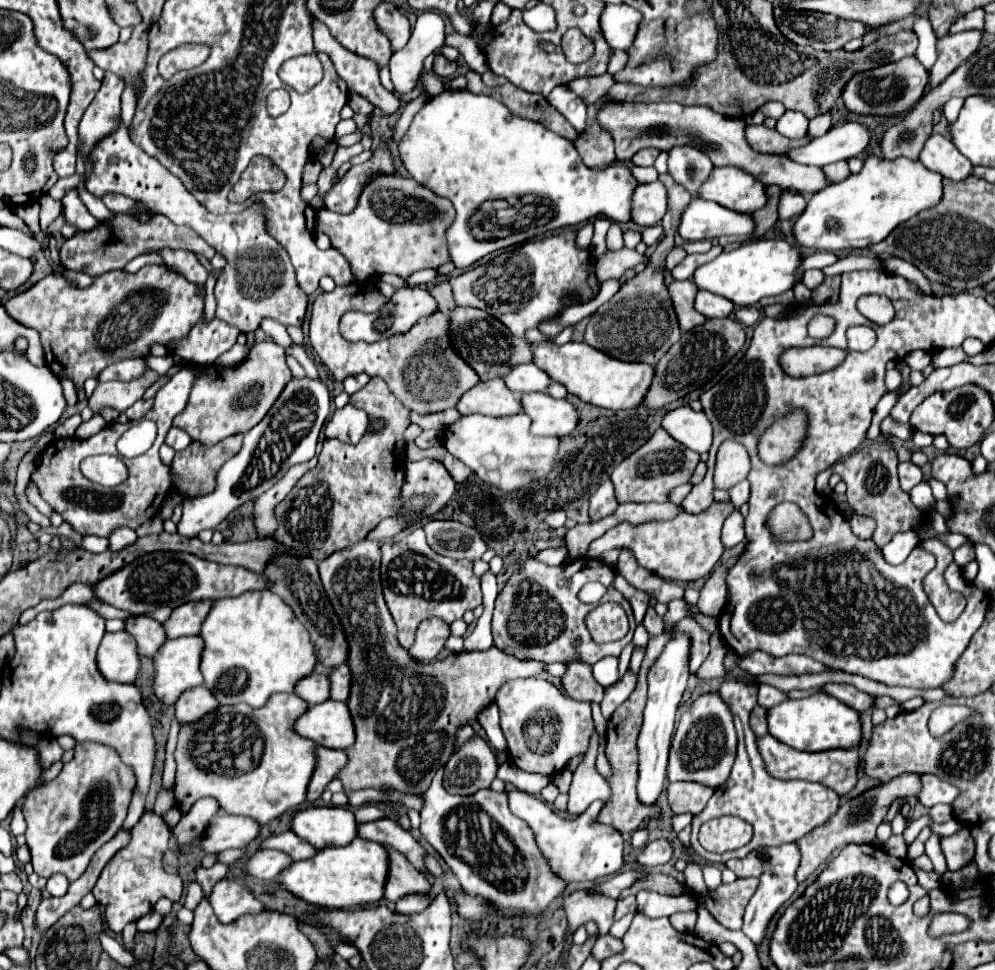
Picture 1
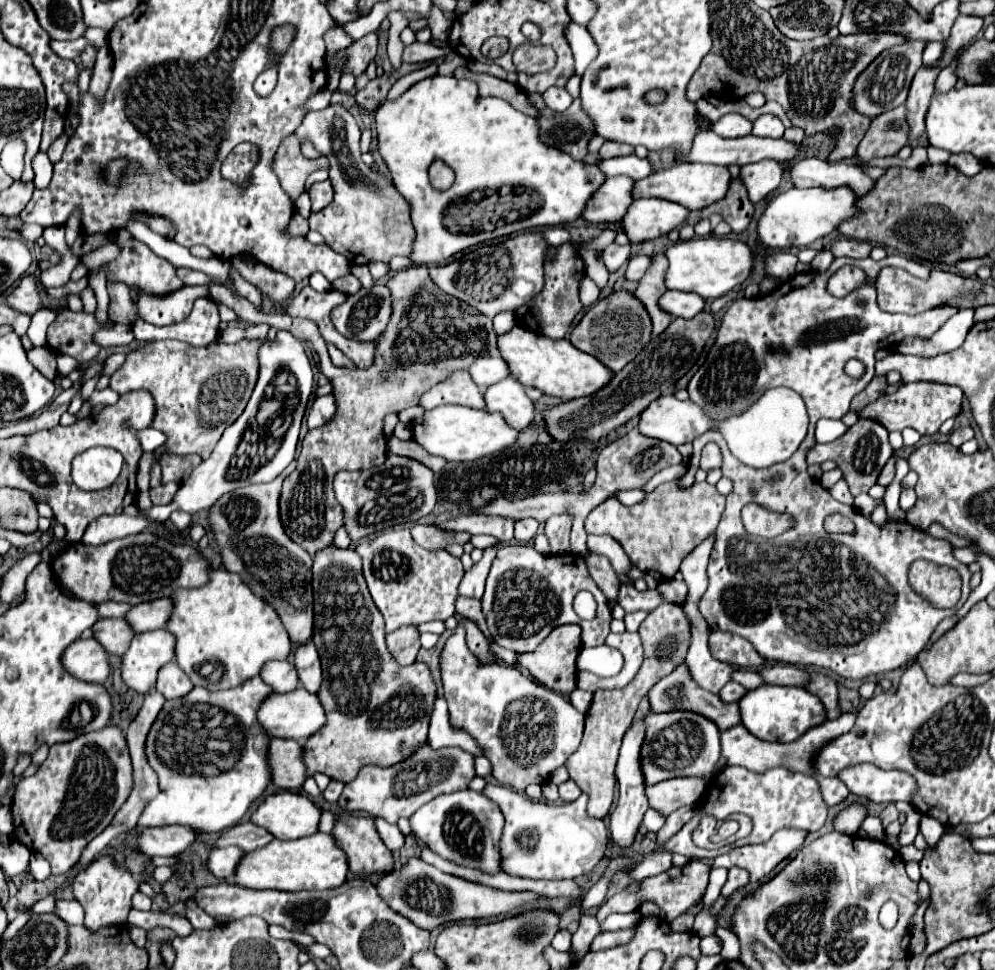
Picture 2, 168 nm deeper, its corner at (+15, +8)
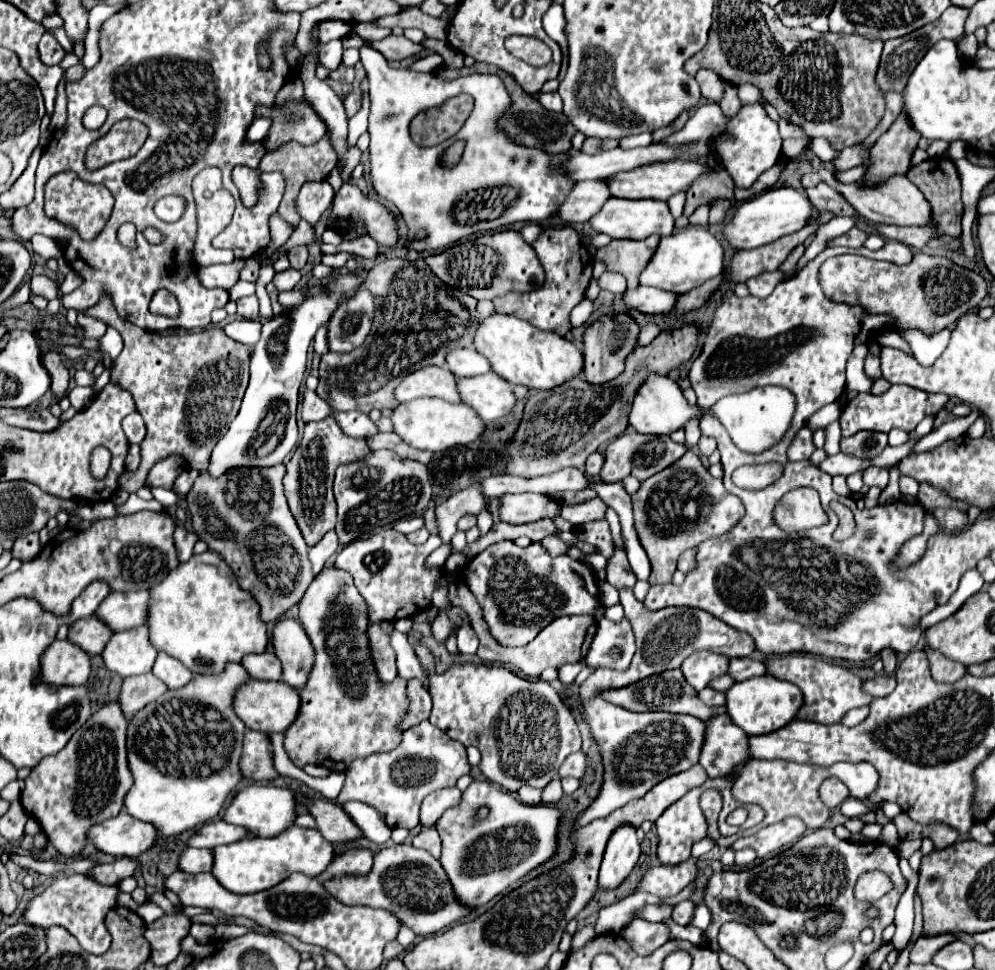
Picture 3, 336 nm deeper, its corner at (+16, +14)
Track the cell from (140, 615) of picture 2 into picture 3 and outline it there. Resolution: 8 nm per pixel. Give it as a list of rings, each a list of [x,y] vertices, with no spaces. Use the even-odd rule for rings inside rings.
[[[148,591],[110,593],[108,599],[104,599],[104,605],[100,605],[100,609],[96,611],[96,617],[108,623],[114,631],[134,629],[146,625],[148,603],[150,603]]]

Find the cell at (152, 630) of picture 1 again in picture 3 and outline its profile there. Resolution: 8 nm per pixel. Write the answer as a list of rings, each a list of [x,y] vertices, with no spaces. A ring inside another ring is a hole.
[[[86,617],[86,619],[78,619],[76,625],[70,627],[68,639],[80,645],[86,653],[96,655],[106,647],[112,635],[114,631],[104,621],[100,621],[98,617]]]

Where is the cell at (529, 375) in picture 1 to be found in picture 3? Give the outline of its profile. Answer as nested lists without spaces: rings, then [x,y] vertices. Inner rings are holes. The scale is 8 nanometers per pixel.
[[[452,349],[452,353],[448,353],[446,357],[446,363],[452,369],[452,373],[456,373],[456,377],[484,375],[492,369],[486,357],[476,349]]]

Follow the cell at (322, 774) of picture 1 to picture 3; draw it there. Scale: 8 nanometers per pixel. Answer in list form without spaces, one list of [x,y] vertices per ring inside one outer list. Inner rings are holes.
[[[246,729],[240,769],[244,773],[244,781],[272,781],[280,777],[280,773],[274,769],[274,755],[270,751],[270,737],[266,733]]]

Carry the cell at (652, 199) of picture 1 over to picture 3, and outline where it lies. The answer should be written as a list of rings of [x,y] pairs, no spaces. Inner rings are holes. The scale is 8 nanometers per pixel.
[[[604,179],[578,181],[568,195],[568,201],[564,201],[564,205],[558,209],[558,215],[566,223],[586,223],[602,209],[610,197],[612,193]]]

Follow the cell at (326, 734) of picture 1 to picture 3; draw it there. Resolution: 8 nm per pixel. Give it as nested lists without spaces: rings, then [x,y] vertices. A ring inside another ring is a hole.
[[[252,679],[240,693],[236,693],[236,715],[246,723],[248,729],[262,733],[284,733],[300,713],[300,691],[292,689],[284,681],[258,681]]]

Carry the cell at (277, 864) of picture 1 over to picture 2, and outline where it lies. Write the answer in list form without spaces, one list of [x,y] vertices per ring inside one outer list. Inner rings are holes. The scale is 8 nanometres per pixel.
[[[239,847],[213,849],[213,853],[209,853],[209,859],[207,859],[207,869],[217,879],[231,879],[241,857],[243,857],[243,851]]]

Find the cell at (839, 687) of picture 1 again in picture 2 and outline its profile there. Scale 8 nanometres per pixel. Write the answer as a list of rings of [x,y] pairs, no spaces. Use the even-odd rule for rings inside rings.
[[[767,665],[759,671],[759,675],[763,675],[765,685],[795,685],[795,687],[803,687],[807,681],[807,671],[799,669],[795,665]]]

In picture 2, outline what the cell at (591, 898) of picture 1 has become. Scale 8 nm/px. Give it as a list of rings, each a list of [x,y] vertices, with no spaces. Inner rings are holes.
[[[411,857],[405,865],[393,869],[391,873],[381,875],[377,883],[377,891],[381,899],[399,915],[407,917],[411,923],[417,927],[423,927],[427,931],[433,931],[439,925],[461,921],[461,919],[485,919],[493,917],[505,911],[511,911],[513,907],[519,907],[523,903],[539,899],[539,895],[523,891],[523,893],[507,893],[507,891],[497,891],[479,883],[465,881],[455,875],[447,875],[439,871],[437,867]]]

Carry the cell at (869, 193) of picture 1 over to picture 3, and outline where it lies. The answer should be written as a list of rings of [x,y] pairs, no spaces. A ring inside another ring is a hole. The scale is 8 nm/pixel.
[[[772,187],[762,195],[742,203],[734,217],[726,223],[724,235],[736,249],[756,249],[768,245],[784,235],[796,233],[812,221],[812,203],[802,189],[794,187]]]

